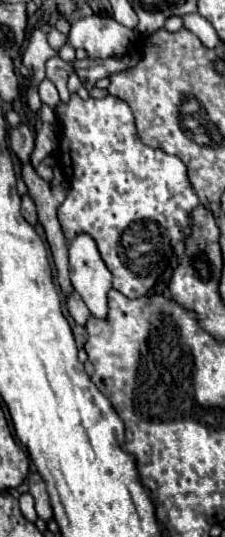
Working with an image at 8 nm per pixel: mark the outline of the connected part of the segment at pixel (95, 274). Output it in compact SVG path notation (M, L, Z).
M78 233L70 243L70 281L94 317L106 317L106 293L112 289L112 273L104 265L96 241Z

